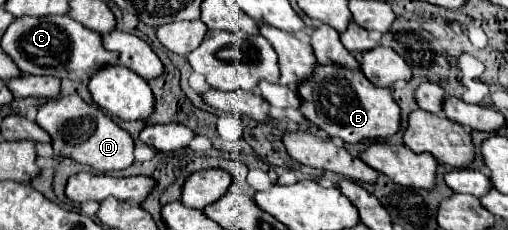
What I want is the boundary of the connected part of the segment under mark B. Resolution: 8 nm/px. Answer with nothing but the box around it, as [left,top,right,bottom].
[298,64,402,144]

